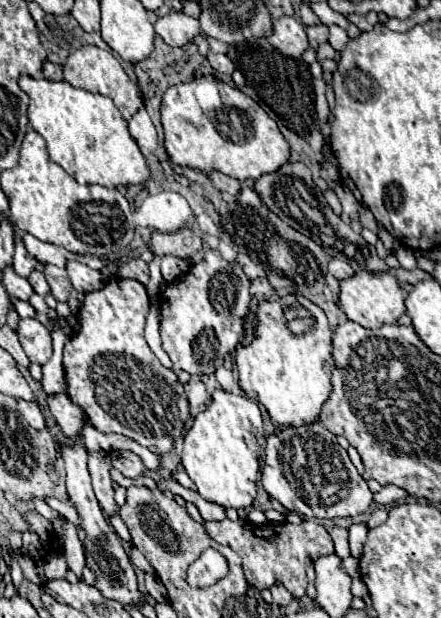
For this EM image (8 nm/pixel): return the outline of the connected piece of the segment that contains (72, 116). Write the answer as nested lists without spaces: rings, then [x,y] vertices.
[[[19,78],[21,90],[31,98],[29,124],[47,140],[49,158],[71,174],[79,184],[99,184],[107,188],[143,184],[149,178],[149,168],[137,142],[127,130],[127,120],[119,114],[113,100],[77,90],[67,82]]]

